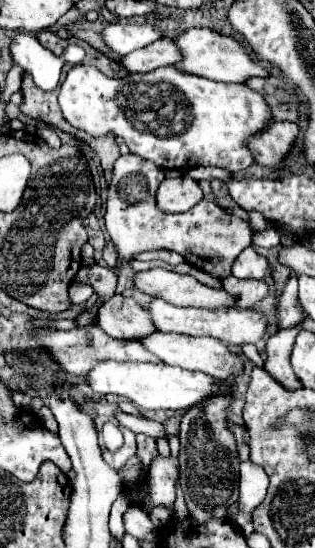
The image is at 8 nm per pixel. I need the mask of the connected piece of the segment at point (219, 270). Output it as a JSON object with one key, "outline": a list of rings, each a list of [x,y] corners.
{"outline":[[[135,154],[121,156],[115,162],[107,198],[105,224],[113,244],[117,246],[121,268],[123,262],[131,262],[141,252],[163,248],[181,254],[191,266],[203,270],[205,274],[211,274],[215,278],[231,276],[231,266],[235,258],[243,248],[251,244],[251,238],[255,234],[253,224],[239,216],[227,214],[215,202],[205,198],[187,212],[163,214],[155,206],[155,192],[163,178],[163,170]]]}

